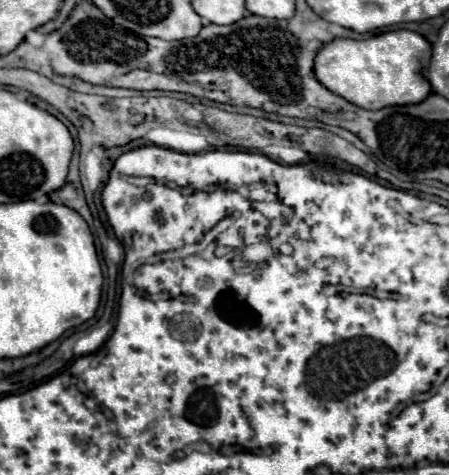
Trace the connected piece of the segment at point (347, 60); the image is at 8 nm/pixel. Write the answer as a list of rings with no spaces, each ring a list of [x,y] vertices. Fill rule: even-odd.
[[[410,30],[384,32],[366,40],[338,38],[318,52],[314,72],[320,84],[344,100],[364,110],[382,110],[386,106],[418,104],[428,98],[432,86],[424,76],[424,68],[428,68],[430,54],[432,44]]]

